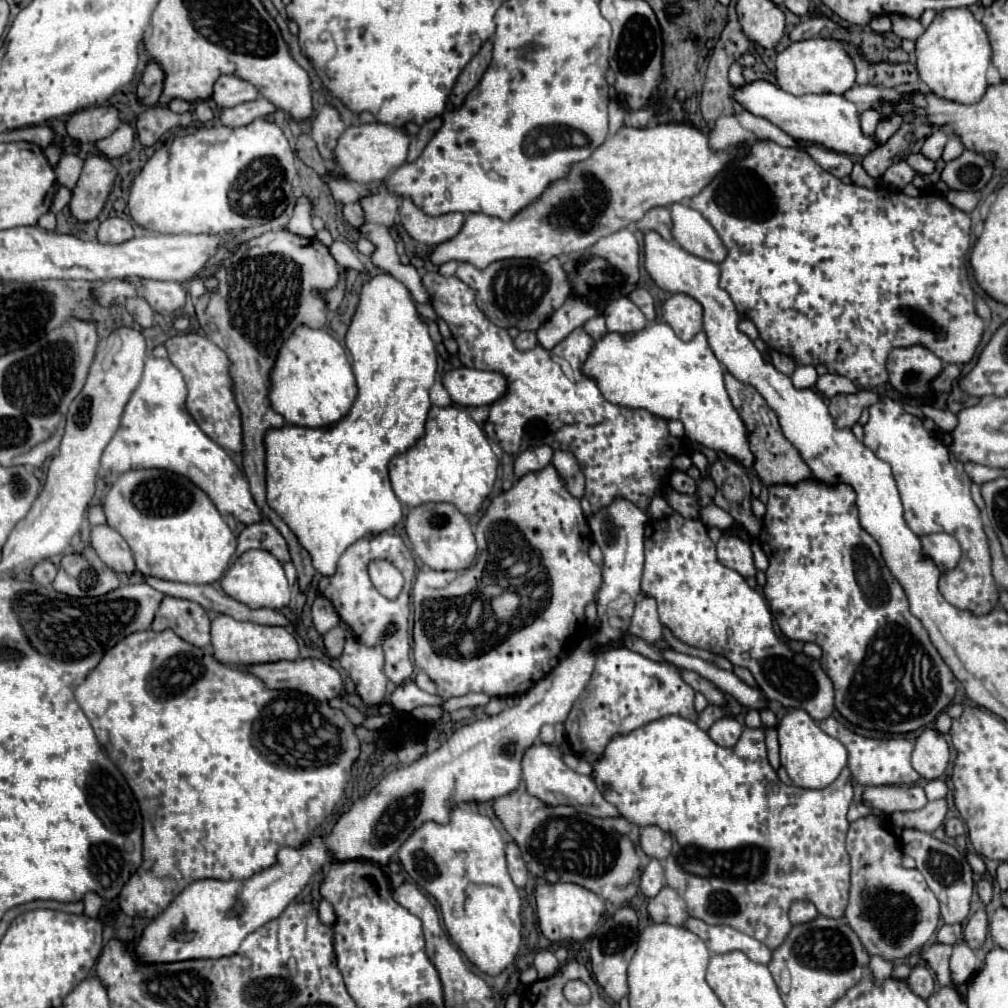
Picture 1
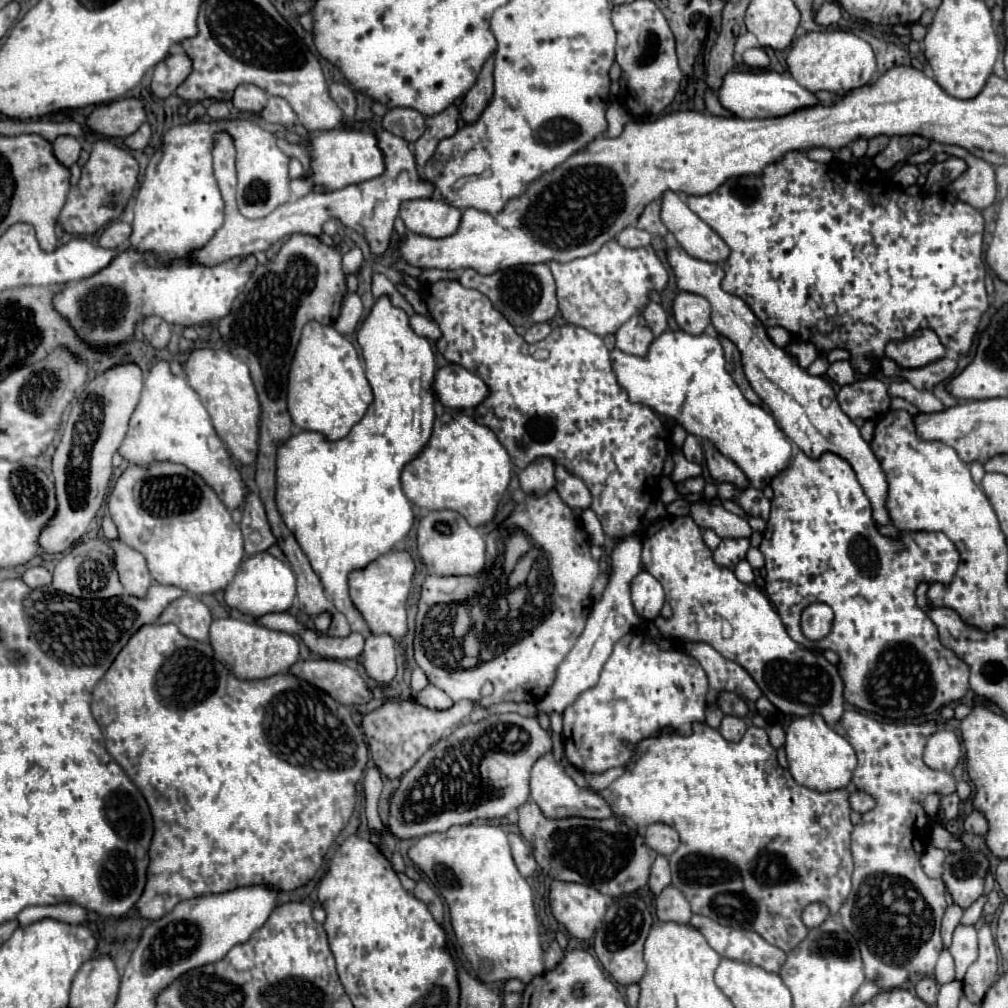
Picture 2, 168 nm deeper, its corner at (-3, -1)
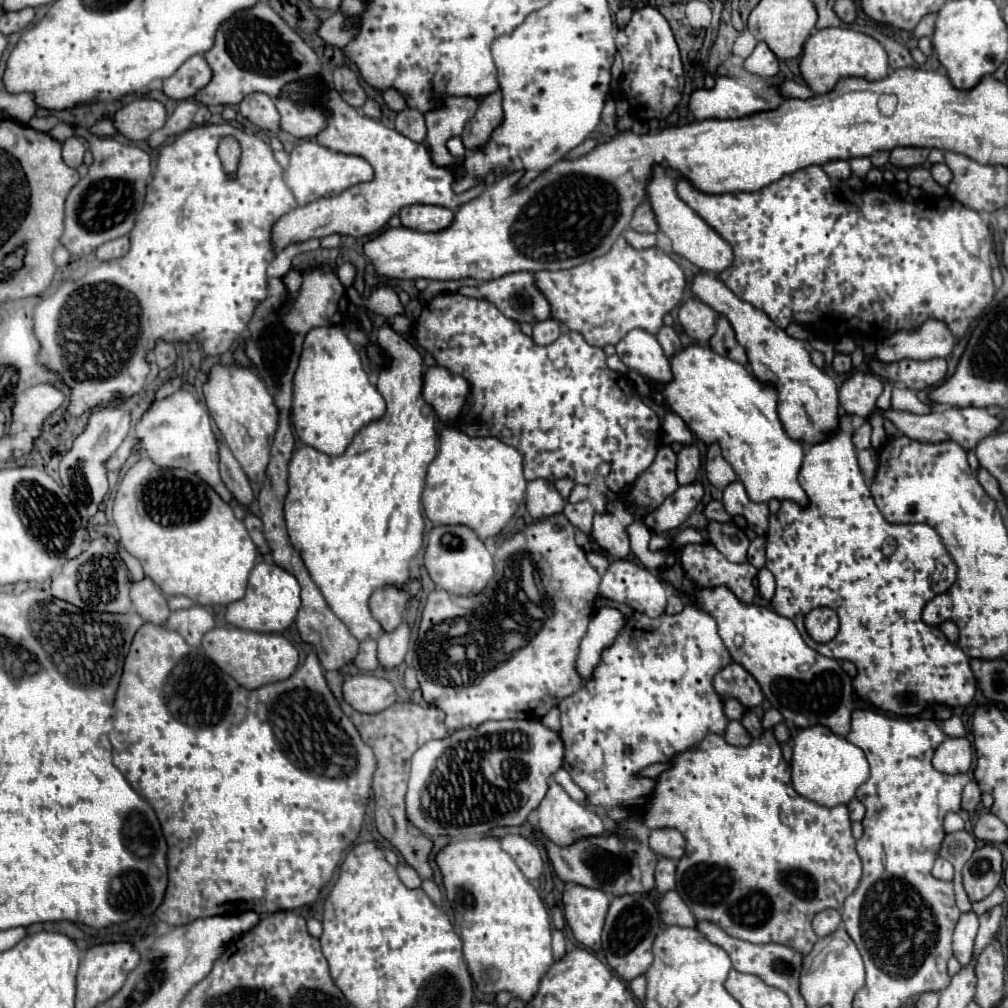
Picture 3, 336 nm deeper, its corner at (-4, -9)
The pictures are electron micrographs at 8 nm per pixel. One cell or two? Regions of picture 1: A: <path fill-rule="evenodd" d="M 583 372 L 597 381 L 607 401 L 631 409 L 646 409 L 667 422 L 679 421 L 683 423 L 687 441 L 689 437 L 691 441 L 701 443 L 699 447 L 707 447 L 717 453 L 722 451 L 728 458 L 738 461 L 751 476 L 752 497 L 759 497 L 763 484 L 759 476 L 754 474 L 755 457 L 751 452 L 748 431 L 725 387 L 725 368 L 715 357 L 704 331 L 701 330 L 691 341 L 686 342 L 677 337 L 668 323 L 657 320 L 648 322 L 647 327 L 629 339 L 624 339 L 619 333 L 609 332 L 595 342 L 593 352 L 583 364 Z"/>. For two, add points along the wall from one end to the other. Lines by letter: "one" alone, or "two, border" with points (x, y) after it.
A: one

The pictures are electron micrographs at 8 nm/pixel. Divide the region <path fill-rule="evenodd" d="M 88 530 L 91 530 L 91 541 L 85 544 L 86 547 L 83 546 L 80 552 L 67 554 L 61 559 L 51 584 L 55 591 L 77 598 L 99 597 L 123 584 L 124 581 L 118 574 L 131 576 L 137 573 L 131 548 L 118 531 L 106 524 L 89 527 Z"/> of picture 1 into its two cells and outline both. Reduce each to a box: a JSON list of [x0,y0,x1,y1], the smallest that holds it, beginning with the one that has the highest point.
[[88,524,137,576],[51,545,123,598]]

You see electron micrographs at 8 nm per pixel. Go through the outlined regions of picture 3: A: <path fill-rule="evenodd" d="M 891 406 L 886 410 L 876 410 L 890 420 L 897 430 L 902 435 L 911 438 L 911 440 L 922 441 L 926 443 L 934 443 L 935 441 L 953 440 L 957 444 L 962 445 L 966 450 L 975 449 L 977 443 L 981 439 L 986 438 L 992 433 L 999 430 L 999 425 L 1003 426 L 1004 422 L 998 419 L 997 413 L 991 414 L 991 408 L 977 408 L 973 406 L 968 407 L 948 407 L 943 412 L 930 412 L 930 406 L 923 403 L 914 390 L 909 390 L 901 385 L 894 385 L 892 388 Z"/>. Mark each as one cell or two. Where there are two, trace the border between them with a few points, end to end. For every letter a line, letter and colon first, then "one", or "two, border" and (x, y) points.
A: two, border (890, 408), (918, 414), (929, 412)

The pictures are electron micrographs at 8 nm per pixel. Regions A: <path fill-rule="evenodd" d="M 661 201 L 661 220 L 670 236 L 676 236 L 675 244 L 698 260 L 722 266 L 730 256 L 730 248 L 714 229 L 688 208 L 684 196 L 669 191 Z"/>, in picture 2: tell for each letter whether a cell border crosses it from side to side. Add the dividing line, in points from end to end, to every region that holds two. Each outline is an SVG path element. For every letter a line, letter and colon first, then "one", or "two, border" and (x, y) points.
A: one

